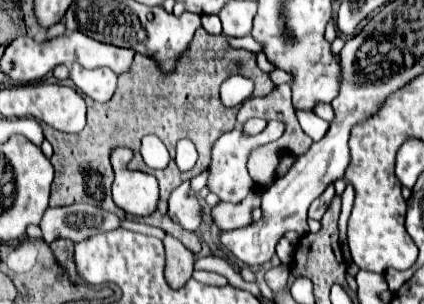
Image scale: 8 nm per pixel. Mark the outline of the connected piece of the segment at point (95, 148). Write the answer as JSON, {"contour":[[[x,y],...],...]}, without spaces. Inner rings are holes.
{"contour":[[[199,28],[195,32],[195,38],[187,52],[181,56],[177,70],[173,74],[163,76],[153,60],[149,60],[143,54],[135,54],[133,58],[133,68],[129,72],[123,72],[117,82],[117,90],[113,98],[105,104],[97,102],[87,102],[87,126],[83,128],[81,136],[79,134],[63,134],[53,128],[45,128],[45,138],[53,146],[53,156],[51,164],[55,168],[55,180],[51,186],[51,202],[49,206],[69,206],[75,202],[85,202],[99,206],[107,212],[117,214],[119,218],[131,218],[131,220],[141,220],[145,224],[157,226],[163,232],[169,232],[171,236],[179,238],[187,250],[197,254],[201,250],[201,240],[195,232],[185,232],[179,224],[173,224],[167,214],[167,200],[169,192],[173,192],[175,186],[179,186],[183,180],[191,180],[193,176],[201,174],[211,160],[211,148],[219,136],[229,132],[235,126],[235,110],[237,108],[227,108],[221,98],[219,98],[219,86],[233,76],[235,72],[241,74],[251,74],[251,80],[255,82],[253,96],[267,96],[275,88],[273,80],[269,74],[261,72],[257,66],[257,58],[249,50],[237,50],[229,48],[227,38],[213,36]],[[147,134],[155,134],[163,140],[167,146],[171,160],[175,156],[175,144],[181,138],[193,140],[199,152],[199,160],[193,170],[189,172],[179,172],[175,164],[169,164],[165,170],[153,170],[147,164],[143,164],[143,158],[139,154],[141,138]],[[115,148],[131,148],[133,150],[133,160],[129,162],[129,170],[141,170],[147,174],[153,174],[159,180],[161,188],[161,202],[159,210],[151,216],[145,218],[135,218],[117,208],[111,200],[111,184],[113,184],[113,168],[111,168],[111,152]]]}

